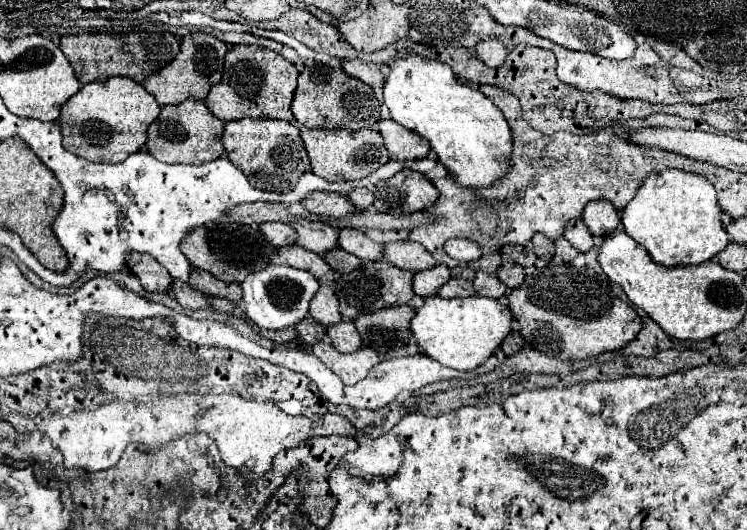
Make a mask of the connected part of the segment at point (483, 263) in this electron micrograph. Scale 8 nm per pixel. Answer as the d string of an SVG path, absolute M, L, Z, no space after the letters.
M489 253L489 255L483 255L477 261L471 261L469 267L475 269L475 271L485 271L485 273L495 275L495 271L501 267L501 263L503 263L503 257L499 253Z

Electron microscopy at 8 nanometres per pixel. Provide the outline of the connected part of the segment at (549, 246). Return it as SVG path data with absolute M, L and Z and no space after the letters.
M537 233L535 237L533 237L533 251L537 253L537 257L553 257L555 255L555 247L553 247L553 241L551 239L547 239L545 235L541 235L541 233Z

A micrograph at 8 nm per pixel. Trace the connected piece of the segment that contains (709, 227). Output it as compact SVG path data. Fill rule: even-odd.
M667 169L649 175L641 191L627 203L623 209L623 227L655 263L663 267L685 267L709 261L727 247L731 239L721 225L721 213L715 187L705 177Z

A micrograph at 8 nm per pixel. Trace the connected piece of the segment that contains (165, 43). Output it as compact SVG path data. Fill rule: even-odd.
M169 31L161 33L81 33L71 37L61 37L61 51L67 55L75 69L77 79L87 85L93 81L107 81L109 77L123 75L137 83L143 83L149 75L161 71L179 53L179 39Z

